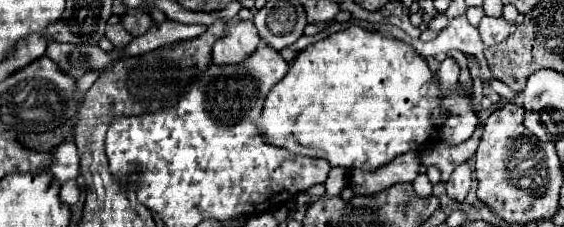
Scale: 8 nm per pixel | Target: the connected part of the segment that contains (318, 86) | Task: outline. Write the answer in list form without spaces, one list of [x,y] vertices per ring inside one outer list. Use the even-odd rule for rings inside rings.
[[[350,26],[348,30],[336,32],[316,44],[310,44],[306,50],[302,50],[296,60],[290,64],[288,74],[282,78],[282,82],[278,82],[274,86],[274,90],[268,94],[264,110],[262,110],[262,120],[260,120],[260,134],[274,146],[286,148],[294,154],[302,154],[302,156],[312,156],[312,158],[324,158],[330,162],[330,166],[340,166],[340,168],[360,168],[360,170],[378,170],[386,164],[390,164],[390,160],[394,160],[400,154],[406,152],[418,152],[426,140],[432,142],[438,138],[438,128],[442,128],[448,112],[444,108],[440,108],[440,100],[442,100],[442,90],[438,84],[438,78],[430,72],[426,60],[422,56],[418,56],[418,52],[414,52],[414,48],[410,48],[410,44],[394,40],[394,38],[386,38],[378,32],[368,32],[362,26]]]

